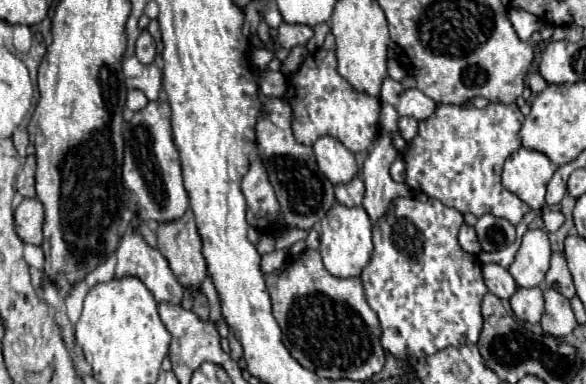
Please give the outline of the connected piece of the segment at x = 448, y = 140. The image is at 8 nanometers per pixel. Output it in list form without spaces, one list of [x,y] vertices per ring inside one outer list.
[[[490,103],[486,109],[462,107],[462,105],[438,105],[432,117],[420,121],[418,135],[408,143],[404,163],[406,163],[406,183],[414,191],[424,191],[428,197],[442,201],[448,207],[458,209],[460,213],[472,213],[482,217],[486,213],[494,217],[508,219],[512,225],[518,225],[528,213],[528,205],[522,203],[514,193],[506,191],[500,185],[500,173],[504,161],[520,149],[518,131],[522,127],[524,115],[516,103]]]

